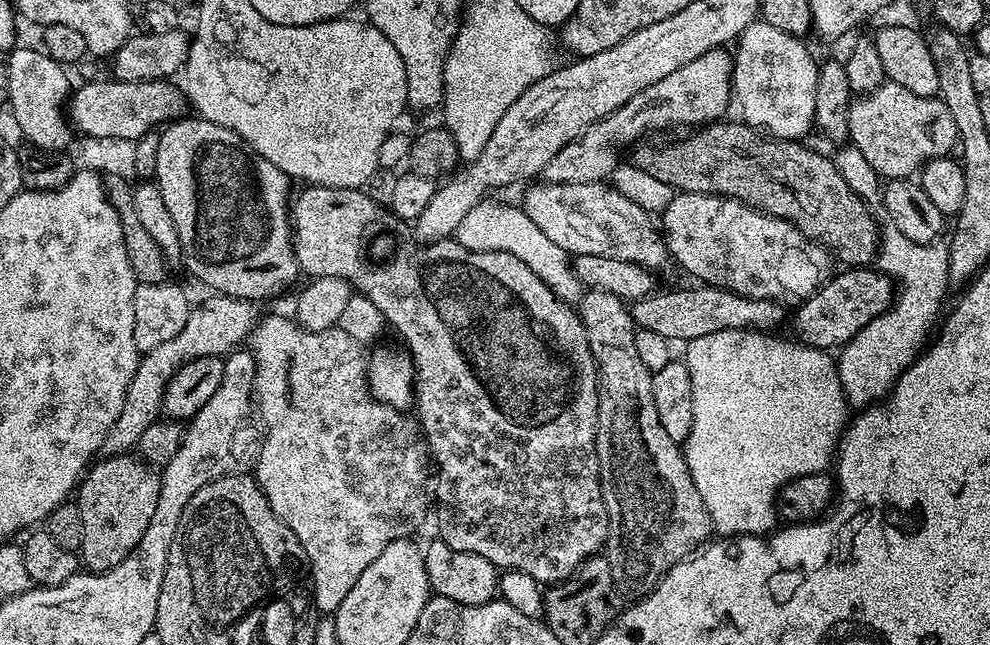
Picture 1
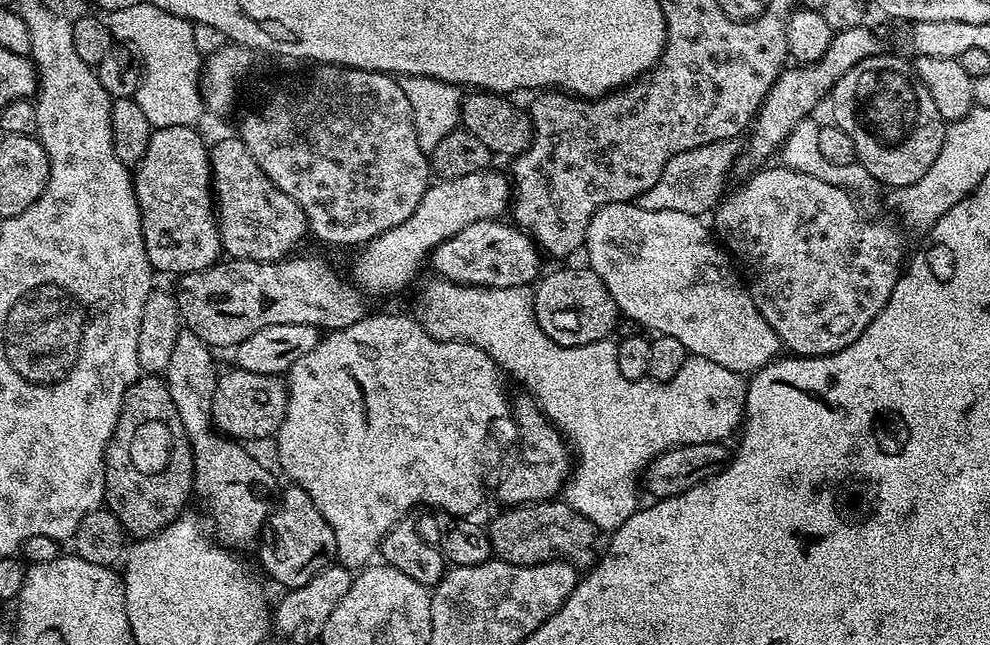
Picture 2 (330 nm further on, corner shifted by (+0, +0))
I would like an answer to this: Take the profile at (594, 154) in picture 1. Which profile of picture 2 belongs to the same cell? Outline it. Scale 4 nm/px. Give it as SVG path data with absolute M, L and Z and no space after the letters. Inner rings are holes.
M492 171L470 173L460 178L437 179L426 190L426 194L422 194L418 210L414 210L406 222L375 236L357 251L360 253L352 264L351 283L369 297L400 292L419 274L423 264L425 267L432 249L446 242L446 238L454 238L454 234L458 234L458 230L470 222L503 217L509 211L514 189L505 173L503 176L500 172Z

